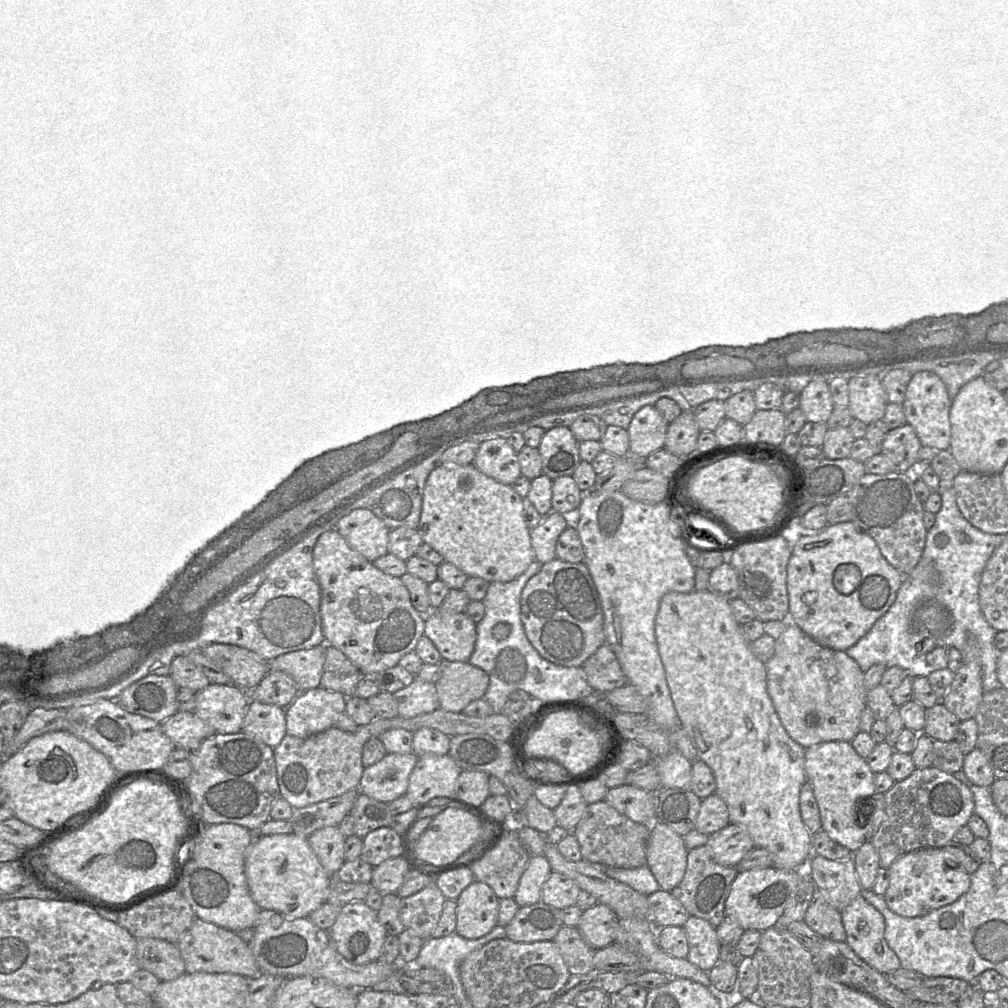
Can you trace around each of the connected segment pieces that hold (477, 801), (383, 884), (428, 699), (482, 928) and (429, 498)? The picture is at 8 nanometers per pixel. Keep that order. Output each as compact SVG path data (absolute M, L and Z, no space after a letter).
M461 771L453 794L465 804L479 807L490 795L489 775L482 771Z
M403 858L388 859L373 867L370 884L382 896L397 893L408 870Z
M416 677L409 686L398 690L393 695L398 705L398 716L402 718L416 717L439 708L435 683Z
M474 880L455 900L457 921L455 933L466 939L478 939L498 924L500 899L487 884Z
M439 464L426 481L417 530L424 543L468 577L510 582L535 560L531 529L524 521L526 503L511 485L494 480L472 464Z

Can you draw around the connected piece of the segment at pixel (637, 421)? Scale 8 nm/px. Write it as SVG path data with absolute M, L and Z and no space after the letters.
M654 406L641 408L633 417L627 431L629 455L647 458L665 447L669 423Z

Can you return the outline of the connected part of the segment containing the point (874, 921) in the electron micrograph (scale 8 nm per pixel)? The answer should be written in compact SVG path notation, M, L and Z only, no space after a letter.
M861 894L841 911L841 916L846 932L846 942L859 958L882 974L888 974L901 967L899 958L885 939L883 915Z

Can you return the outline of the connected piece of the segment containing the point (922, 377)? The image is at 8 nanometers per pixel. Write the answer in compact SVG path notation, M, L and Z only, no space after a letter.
M921 371L911 375L902 406L906 423L914 428L922 446L931 447L937 451L950 448L951 402L946 385L936 374L929 371Z

